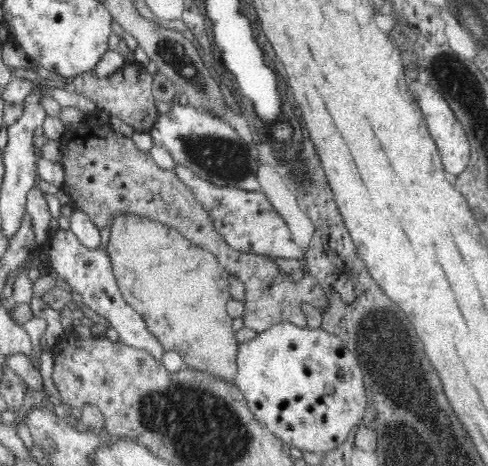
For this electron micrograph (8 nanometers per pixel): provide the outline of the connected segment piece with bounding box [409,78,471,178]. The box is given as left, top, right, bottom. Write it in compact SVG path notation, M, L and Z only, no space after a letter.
M422 78L412 81L409 84L409 90L413 93L417 106L420 107L421 114L428 126L429 133L434 139L441 163L443 164L443 169L450 178L458 176L461 172L464 172L471 155L469 140L462 127L462 123L456 119L447 100L434 87L431 85L428 86Z

